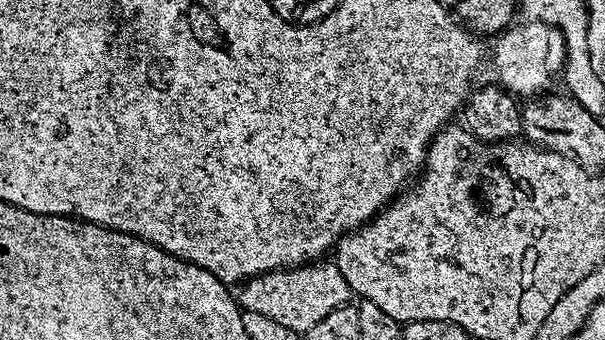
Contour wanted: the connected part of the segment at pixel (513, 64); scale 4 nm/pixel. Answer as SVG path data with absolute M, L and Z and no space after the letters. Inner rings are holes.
M525 22L522 28L510 27L496 37L493 64L497 67L496 79L506 92L518 97L533 98L550 91L549 79L560 77L565 67L565 39L557 28L548 24ZM521 95L521 96L520 96Z

